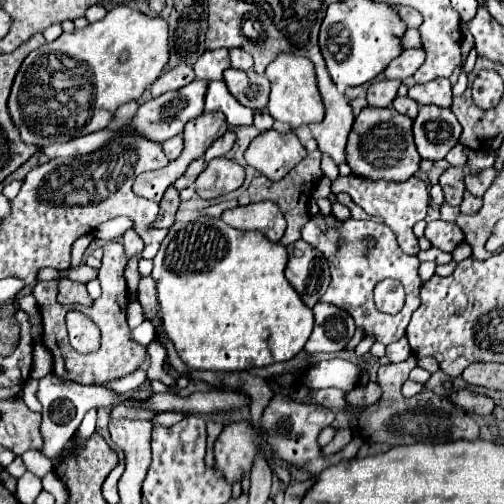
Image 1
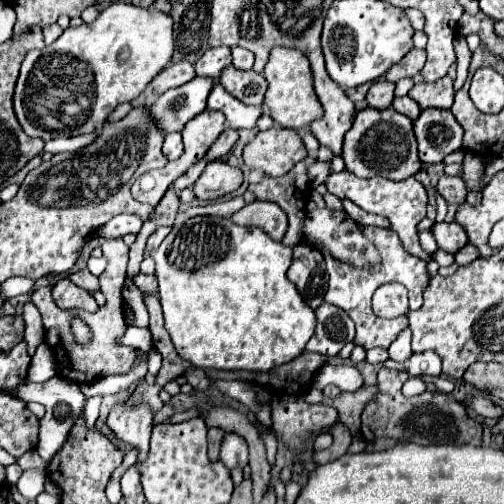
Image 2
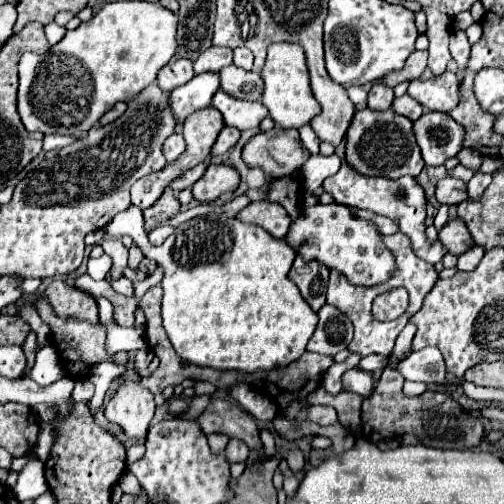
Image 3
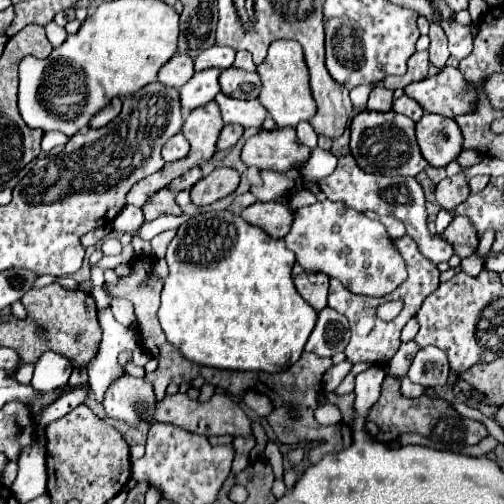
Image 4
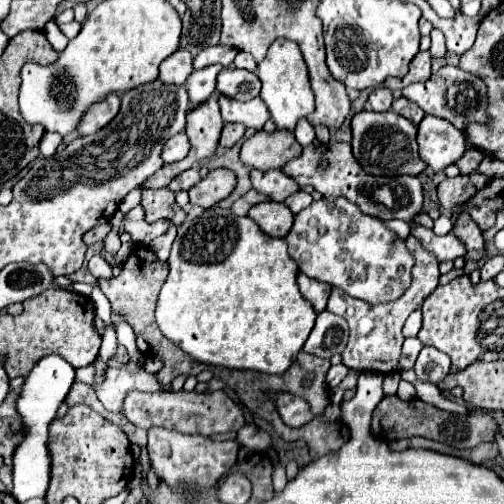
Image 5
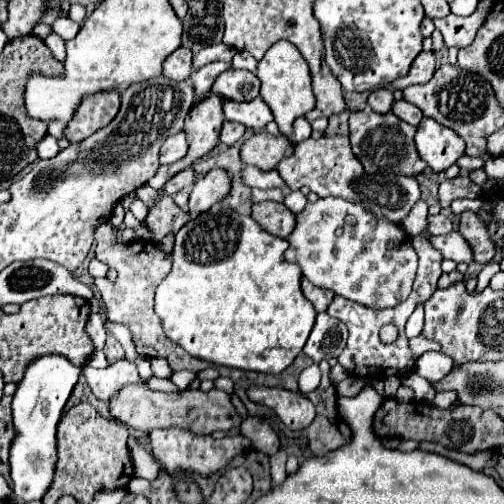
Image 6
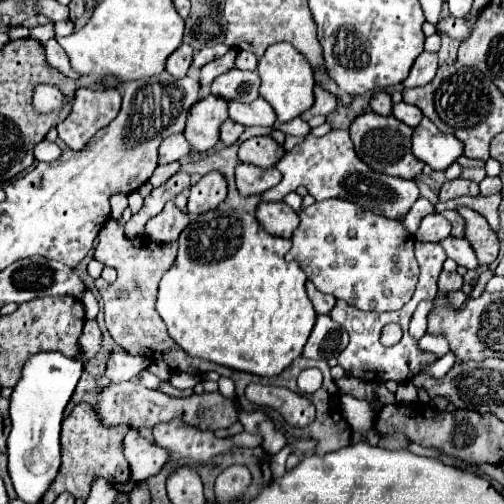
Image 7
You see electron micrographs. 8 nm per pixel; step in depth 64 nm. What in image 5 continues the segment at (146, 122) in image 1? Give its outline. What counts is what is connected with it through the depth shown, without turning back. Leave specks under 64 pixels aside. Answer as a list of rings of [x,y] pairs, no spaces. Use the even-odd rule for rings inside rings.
[[[212,64],[208,68],[202,70],[194,70],[190,74],[190,78],[186,80],[186,88],[188,88],[188,96],[190,96],[190,106],[198,106],[204,100],[208,100],[212,96],[212,92],[216,90],[216,76],[224,66],[220,64]]]

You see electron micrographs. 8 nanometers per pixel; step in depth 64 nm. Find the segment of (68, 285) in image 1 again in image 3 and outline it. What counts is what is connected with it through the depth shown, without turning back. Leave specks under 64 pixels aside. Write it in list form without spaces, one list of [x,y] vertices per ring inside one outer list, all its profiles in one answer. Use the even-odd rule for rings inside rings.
[[[54,280],[38,296],[44,296],[56,312],[56,316],[60,318],[76,318],[88,320],[90,324],[98,324],[96,300],[78,288],[68,286],[64,280]]]

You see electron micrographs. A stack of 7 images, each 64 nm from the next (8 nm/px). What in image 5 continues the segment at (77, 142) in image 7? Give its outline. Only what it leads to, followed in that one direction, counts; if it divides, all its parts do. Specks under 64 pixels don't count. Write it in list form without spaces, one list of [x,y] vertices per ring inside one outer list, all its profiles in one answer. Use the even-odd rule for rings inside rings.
[[[108,94],[104,100],[92,104],[92,108],[88,108],[88,112],[84,112],[84,116],[80,118],[80,124],[76,126],[76,132],[80,136],[98,132],[118,114],[118,108],[120,108],[120,98],[116,94]]]

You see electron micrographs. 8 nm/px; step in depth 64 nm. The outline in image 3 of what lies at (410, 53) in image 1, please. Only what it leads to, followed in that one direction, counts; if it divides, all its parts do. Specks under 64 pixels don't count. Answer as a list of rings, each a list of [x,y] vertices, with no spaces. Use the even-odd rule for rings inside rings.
[[[420,50],[412,52],[410,58],[406,60],[404,70],[388,74],[388,76],[384,78],[384,84],[388,84],[388,86],[394,88],[394,86],[400,84],[400,82],[412,82],[412,80],[418,80],[418,78],[422,76],[422,72],[426,70],[426,60],[428,60],[428,52],[420,52]]]

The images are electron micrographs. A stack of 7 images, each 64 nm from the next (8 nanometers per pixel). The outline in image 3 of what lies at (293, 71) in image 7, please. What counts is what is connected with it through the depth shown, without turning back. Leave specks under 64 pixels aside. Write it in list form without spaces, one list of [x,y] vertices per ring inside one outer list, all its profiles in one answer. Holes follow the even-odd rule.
[[[278,42],[268,48],[268,58],[262,68],[264,78],[264,92],[260,102],[268,108],[272,120],[280,128],[300,128],[308,124],[316,114],[320,114],[320,104],[316,102],[312,88],[310,88],[310,76],[306,68],[306,56],[300,44],[292,42]]]

